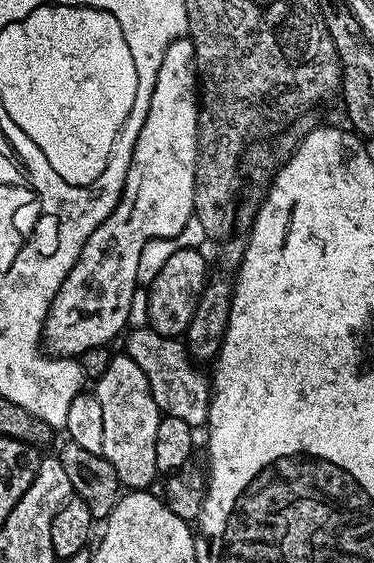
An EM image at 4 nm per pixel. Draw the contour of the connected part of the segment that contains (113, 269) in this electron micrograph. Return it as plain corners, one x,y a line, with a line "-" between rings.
189,36
178,37
170,44
168,51
164,51
164,59
156,75
156,87
152,87
152,99
148,103
144,127
140,127
130,164
125,166
126,178
118,206
112,215
108,215
108,219
104,219
104,223
100,223
100,227
96,227
96,231
92,231
92,235
88,235
88,243
84,243
72,271
52,299
42,328
42,343
47,354
78,359
84,351
109,346
109,341
127,328
126,320
134,305
134,289
137,290
140,285
137,281
140,251
149,240
178,235
188,219
194,216
199,108
200,82
194,62
194,42

